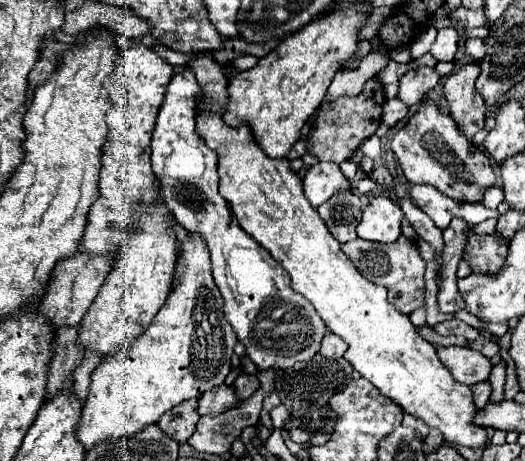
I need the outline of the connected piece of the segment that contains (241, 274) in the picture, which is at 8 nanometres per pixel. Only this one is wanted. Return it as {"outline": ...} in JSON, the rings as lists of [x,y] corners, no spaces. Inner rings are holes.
{"outline":[[[186,68],[184,72],[176,74],[168,86],[164,104],[158,112],[158,122],[152,134],[152,168],[156,178],[160,180],[160,194],[166,202],[166,206],[172,210],[176,220],[190,232],[204,234],[208,242],[208,250],[212,254],[212,276],[214,282],[224,298],[224,316],[234,328],[238,340],[246,346],[246,354],[252,358],[258,370],[286,370],[302,360],[312,360],[312,356],[318,352],[320,342],[326,334],[324,322],[320,316],[316,316],[316,310],[308,300],[304,300],[298,292],[292,292],[288,284],[288,274],[256,244],[248,234],[242,232],[242,228],[236,224],[236,216],[232,216],[232,210],[228,208],[228,202],[218,192],[218,156],[212,148],[204,144],[204,140],[196,132],[196,116],[198,116],[198,94],[200,84],[196,76]],[[212,248],[218,248],[214,252]]]}

